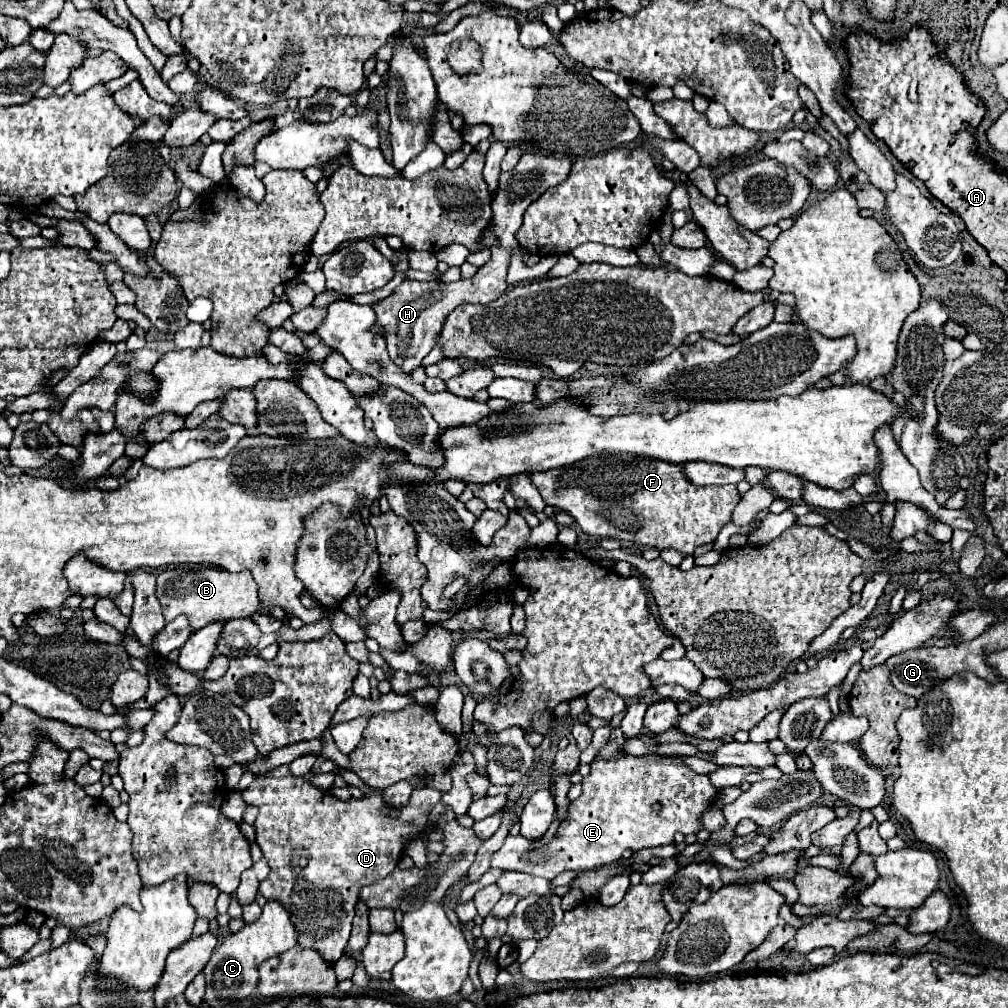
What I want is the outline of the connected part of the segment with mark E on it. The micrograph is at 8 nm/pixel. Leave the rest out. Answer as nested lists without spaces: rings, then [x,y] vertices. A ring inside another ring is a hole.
[[[617,754],[613,760],[599,760],[595,758],[591,762],[589,776],[581,782],[583,792],[581,796],[569,804],[567,818],[559,824],[559,830],[551,842],[541,840],[527,840],[523,836],[507,836],[501,850],[495,852],[491,866],[499,870],[517,870],[533,876],[541,876],[547,880],[553,880],[563,870],[593,870],[601,864],[611,864],[621,858],[625,850],[639,852],[643,848],[655,848],[673,844],[675,832],[697,834],[701,830],[701,814],[715,804],[719,798],[719,790],[711,784],[709,776],[697,774],[687,764],[683,764],[679,758],[663,756],[661,760],[645,760],[629,754]],[[653,804],[661,804],[661,810],[655,812]]]

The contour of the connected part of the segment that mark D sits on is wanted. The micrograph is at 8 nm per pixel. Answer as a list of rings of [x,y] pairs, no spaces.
[[[287,776],[287,778],[255,778],[247,790],[241,792],[245,804],[253,804],[259,808],[259,816],[255,820],[257,830],[257,844],[261,846],[263,854],[269,860],[271,872],[261,882],[259,892],[267,900],[281,900],[283,906],[291,912],[291,920],[299,934],[299,944],[305,948],[315,948],[327,962],[339,960],[343,956],[349,934],[351,934],[351,920],[355,916],[355,902],[359,900],[359,890],[375,880],[381,880],[393,872],[403,854],[405,842],[413,838],[427,836],[433,832],[441,816],[445,814],[445,804],[441,802],[443,792],[435,788],[415,788],[407,806],[391,806],[383,800],[379,790],[371,790],[363,794],[361,800],[349,798],[347,802],[335,798],[331,792],[315,788],[313,784]]]

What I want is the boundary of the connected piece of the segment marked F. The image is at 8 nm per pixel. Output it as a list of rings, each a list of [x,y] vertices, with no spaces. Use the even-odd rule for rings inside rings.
[[[625,452],[589,456],[569,466],[561,466],[547,472],[535,472],[531,478],[543,500],[549,506],[569,512],[585,534],[637,542],[657,550],[675,548],[681,554],[693,554],[697,546],[715,542],[721,528],[731,520],[733,508],[741,500],[735,484],[695,486],[687,480],[687,476],[683,476],[683,464],[667,464],[663,460]]]

